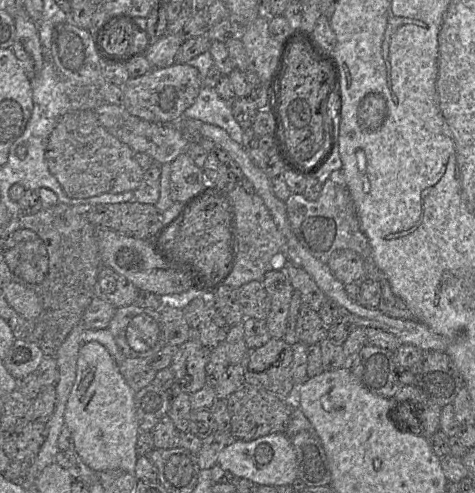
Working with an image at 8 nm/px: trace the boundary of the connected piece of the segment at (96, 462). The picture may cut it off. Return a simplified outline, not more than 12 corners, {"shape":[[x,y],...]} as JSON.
{"shape":[[83,343],[64,413],[95,472],[134,474],[136,392]]}

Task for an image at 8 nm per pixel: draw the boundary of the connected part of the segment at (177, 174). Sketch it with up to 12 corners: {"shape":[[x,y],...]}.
{"shape":[[186,153],[170,163],[170,198],[183,203],[210,185]]}

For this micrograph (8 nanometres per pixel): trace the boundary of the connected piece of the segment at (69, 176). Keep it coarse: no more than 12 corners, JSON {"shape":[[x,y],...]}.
{"shape":[[94,110],[68,111],[47,167],[69,198],[134,191],[143,169]]}

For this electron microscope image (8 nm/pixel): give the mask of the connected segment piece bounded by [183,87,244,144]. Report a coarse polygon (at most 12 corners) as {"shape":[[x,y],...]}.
{"shape":[[202,87],[183,118],[220,127],[242,144],[231,102]]}

